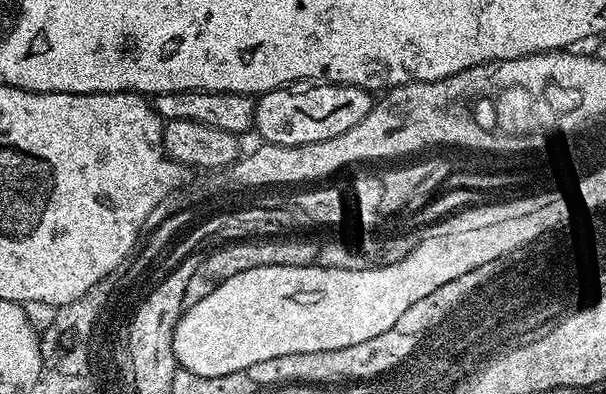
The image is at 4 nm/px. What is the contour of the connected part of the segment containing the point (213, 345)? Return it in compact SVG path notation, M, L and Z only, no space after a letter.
M560 206L544 207L544 213L536 217L520 217L520 221L506 221L492 225L492 229L476 229L475 233L452 233L452 237L438 237L434 232L425 235L418 247L399 259L392 259L389 265L376 265L373 269L361 267L356 270L324 269L315 263L308 265L271 265L270 267L250 267L226 283L222 283L206 295L206 299L191 302L183 312L173 336L173 351L182 369L194 375L217 377L231 373L243 373L256 363L268 359L277 359L280 355L298 355L304 353L334 352L338 348L352 347L366 343L368 339L395 330L401 324L408 305L416 298L423 297L429 289L436 288L452 277L460 276L472 265L483 264L492 260L499 253L515 248L523 240L529 240L545 228L557 223L564 223L568 218Z

